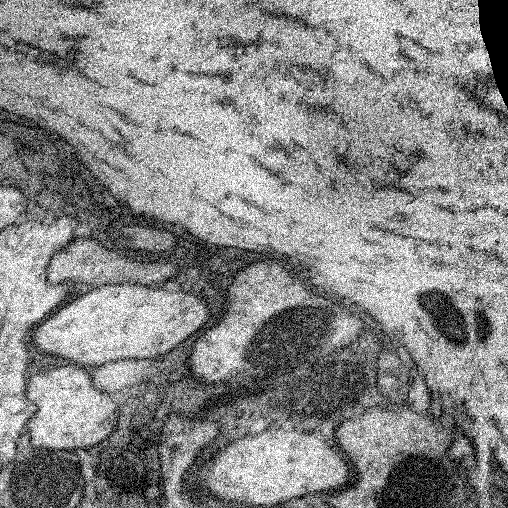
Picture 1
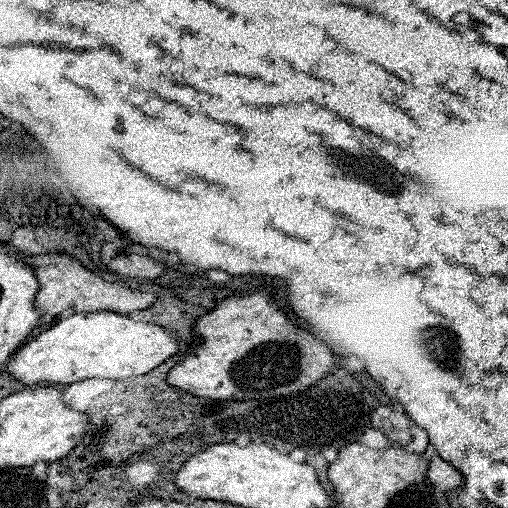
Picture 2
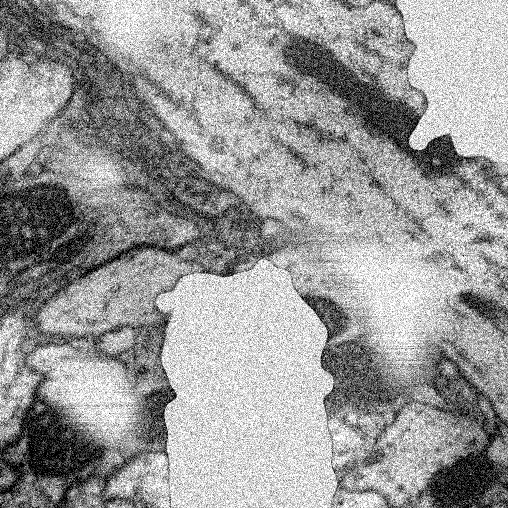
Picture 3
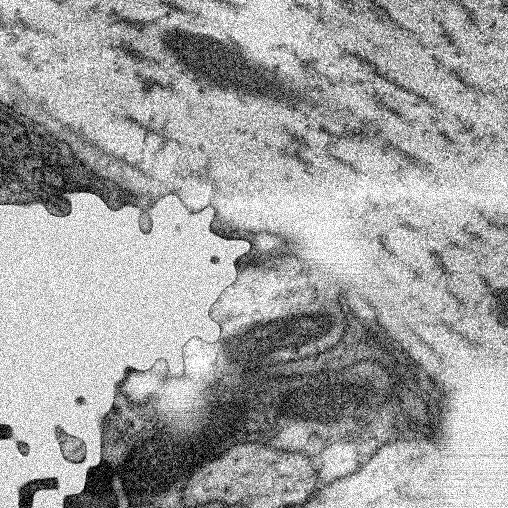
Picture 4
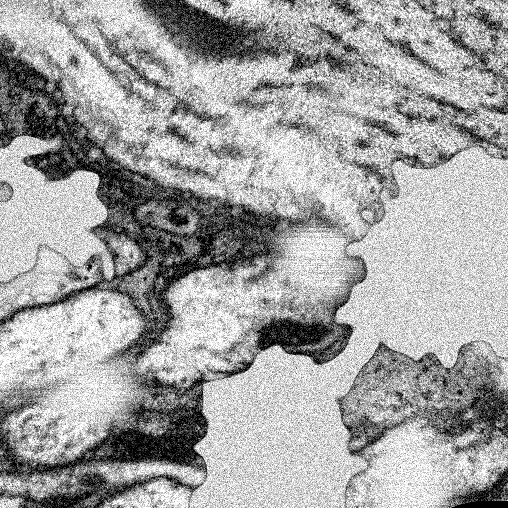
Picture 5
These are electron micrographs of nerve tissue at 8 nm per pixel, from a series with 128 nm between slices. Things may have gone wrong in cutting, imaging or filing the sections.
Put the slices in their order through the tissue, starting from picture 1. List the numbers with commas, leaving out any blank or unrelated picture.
1, 2, 3, 4, 5

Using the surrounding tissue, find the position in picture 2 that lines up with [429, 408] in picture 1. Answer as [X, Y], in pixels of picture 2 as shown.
[425, 438]

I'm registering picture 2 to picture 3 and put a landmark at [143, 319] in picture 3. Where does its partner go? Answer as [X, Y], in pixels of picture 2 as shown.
[91, 378]

